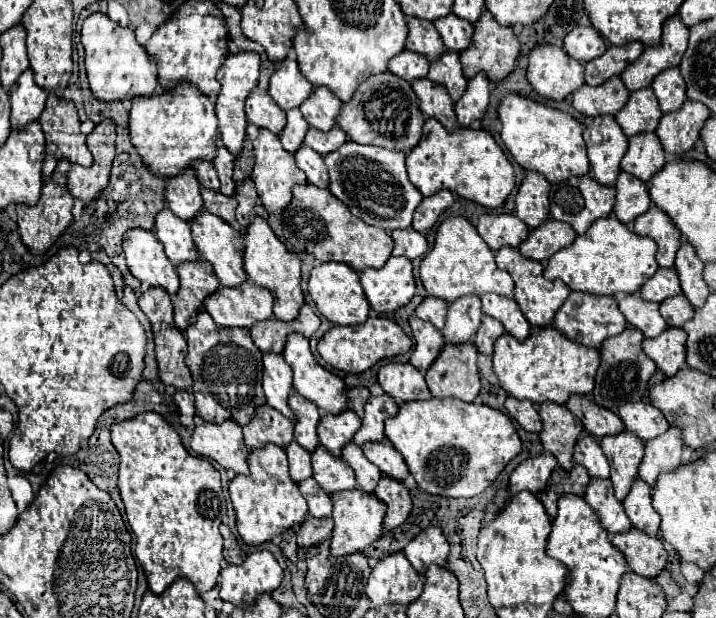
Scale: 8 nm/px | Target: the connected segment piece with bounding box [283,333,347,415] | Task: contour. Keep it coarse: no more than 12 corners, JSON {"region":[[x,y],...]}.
{"region":[[299,333],[283,357],[293,387],[323,413],[347,409],[345,383],[321,367]]}

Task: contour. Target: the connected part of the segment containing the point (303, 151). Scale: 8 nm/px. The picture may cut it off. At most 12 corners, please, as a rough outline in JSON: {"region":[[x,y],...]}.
{"region":[[301,147],[295,153],[297,167],[307,181],[327,187],[323,155]]}

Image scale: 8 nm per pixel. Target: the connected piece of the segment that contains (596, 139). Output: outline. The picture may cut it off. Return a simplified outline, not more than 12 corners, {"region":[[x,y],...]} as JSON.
{"region":[[597,115],[583,131],[591,175],[615,185],[627,151],[613,115]]}

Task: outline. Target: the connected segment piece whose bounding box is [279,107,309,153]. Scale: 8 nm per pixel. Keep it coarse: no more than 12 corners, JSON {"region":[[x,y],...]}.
{"region":[[297,107],[287,111],[281,145],[295,153],[309,125]]}

